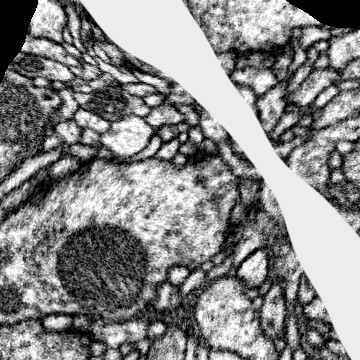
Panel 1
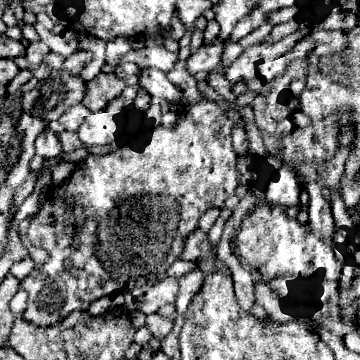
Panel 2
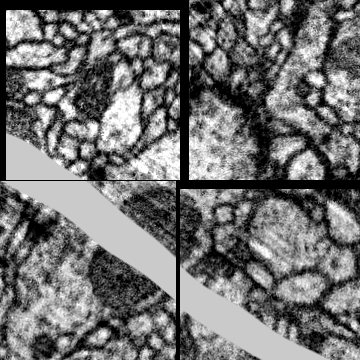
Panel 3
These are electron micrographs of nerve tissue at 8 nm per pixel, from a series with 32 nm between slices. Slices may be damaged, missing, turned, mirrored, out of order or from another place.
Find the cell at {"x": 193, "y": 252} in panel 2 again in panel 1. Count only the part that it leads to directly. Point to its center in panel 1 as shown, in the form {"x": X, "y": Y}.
{"x": 170, "y": 297}

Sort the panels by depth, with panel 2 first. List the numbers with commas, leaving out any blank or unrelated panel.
2, 1, 3

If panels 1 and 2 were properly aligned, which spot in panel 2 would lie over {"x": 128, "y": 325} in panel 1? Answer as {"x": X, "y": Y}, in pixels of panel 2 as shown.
{"x": 159, "y": 286}

